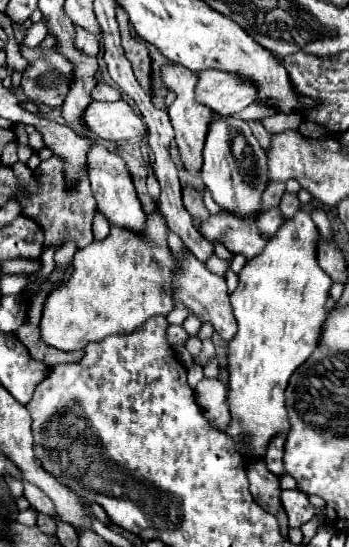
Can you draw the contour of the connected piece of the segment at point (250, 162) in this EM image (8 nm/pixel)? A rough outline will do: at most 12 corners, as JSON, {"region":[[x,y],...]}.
{"region":[[247,121],[209,125],[201,177],[239,217],[259,211],[265,149]]}

